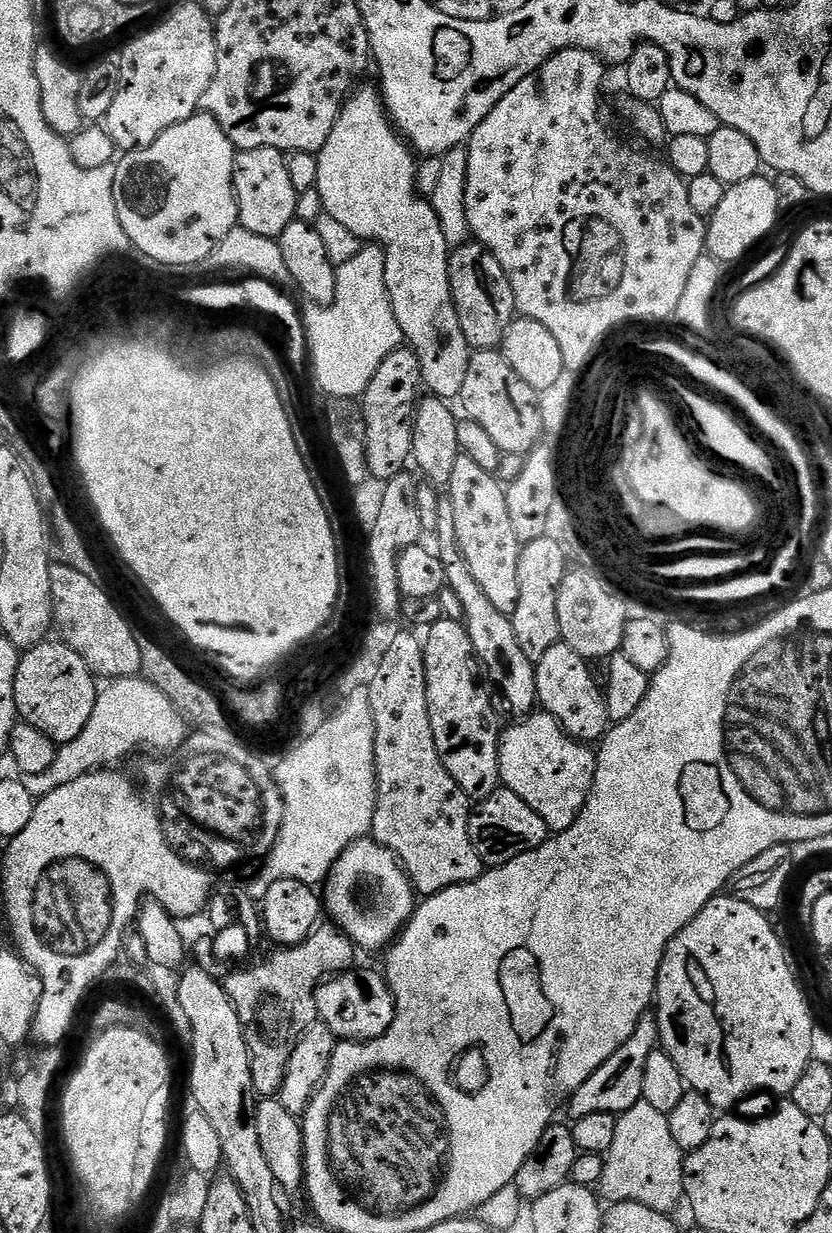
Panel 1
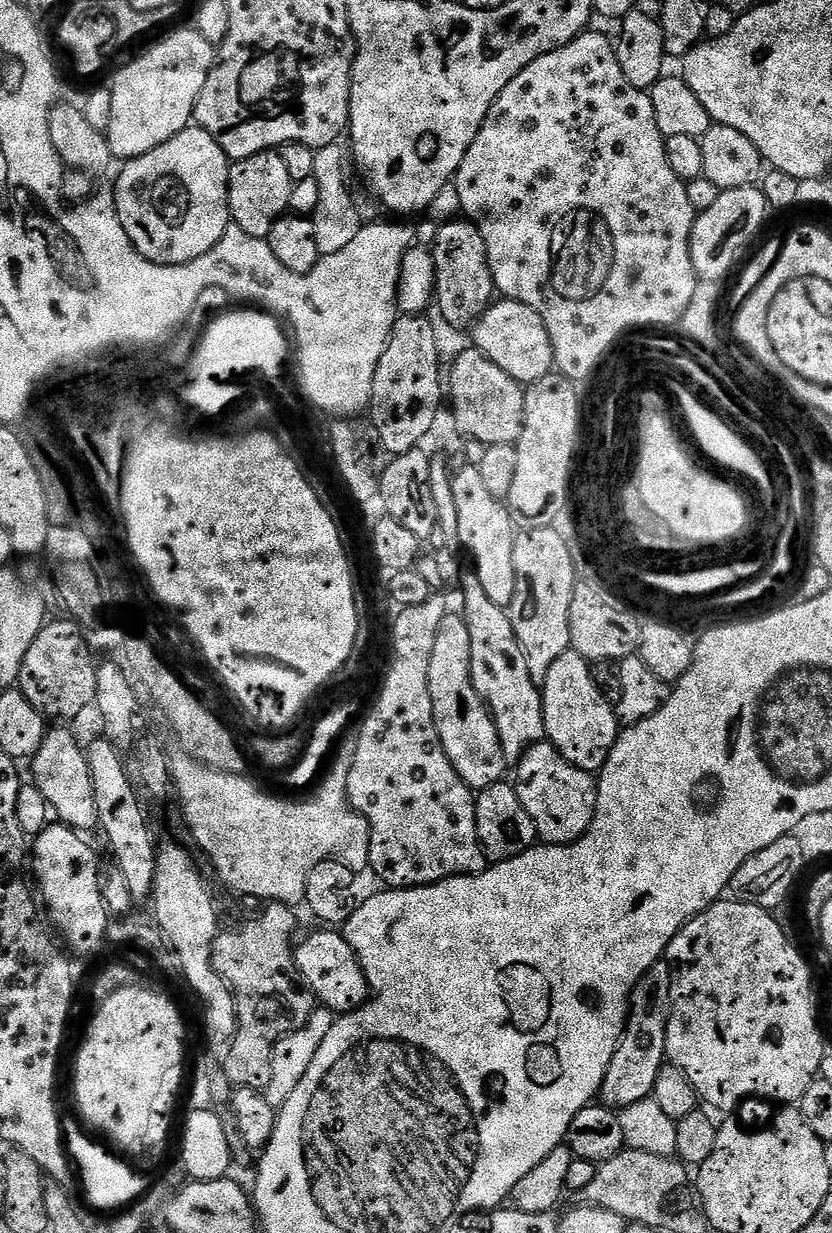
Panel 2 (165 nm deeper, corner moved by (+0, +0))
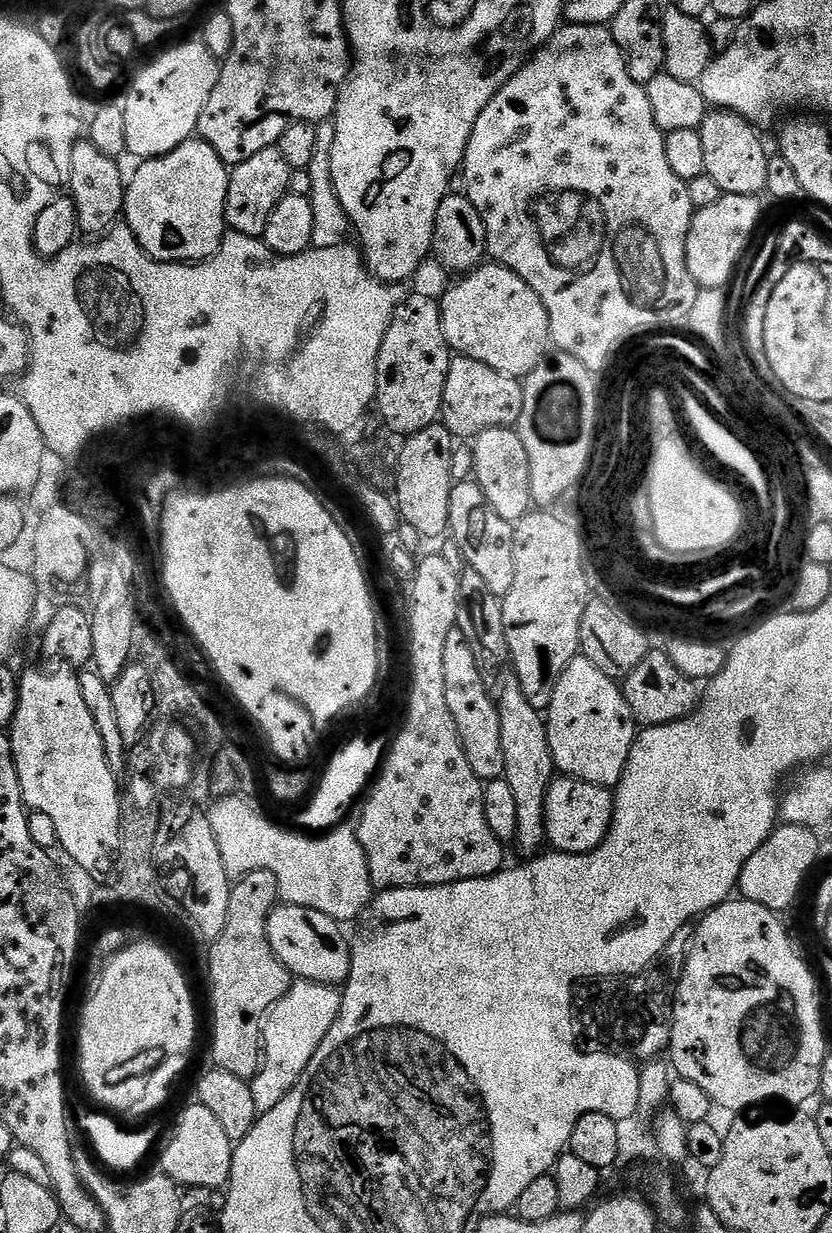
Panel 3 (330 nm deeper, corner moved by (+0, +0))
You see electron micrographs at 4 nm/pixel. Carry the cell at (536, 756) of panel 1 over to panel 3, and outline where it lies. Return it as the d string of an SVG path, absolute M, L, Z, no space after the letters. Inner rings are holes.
M571 778L553 779L546 794L547 843L557 852L580 856L599 848L612 826L614 796L609 789Z

